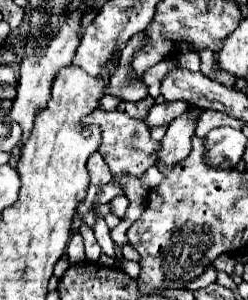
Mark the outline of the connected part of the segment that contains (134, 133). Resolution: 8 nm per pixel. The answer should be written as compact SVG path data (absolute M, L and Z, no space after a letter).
M113 110L113 112L99 112L101 114L101 134L103 134L103 142L99 146L101 156L105 158L107 166L113 172L113 182L119 184L119 178L123 174L133 174L133 176L141 176L147 168L151 168L157 160L157 150L161 148L161 142L155 142L149 134L149 128L145 126L143 120L131 118L125 112Z

